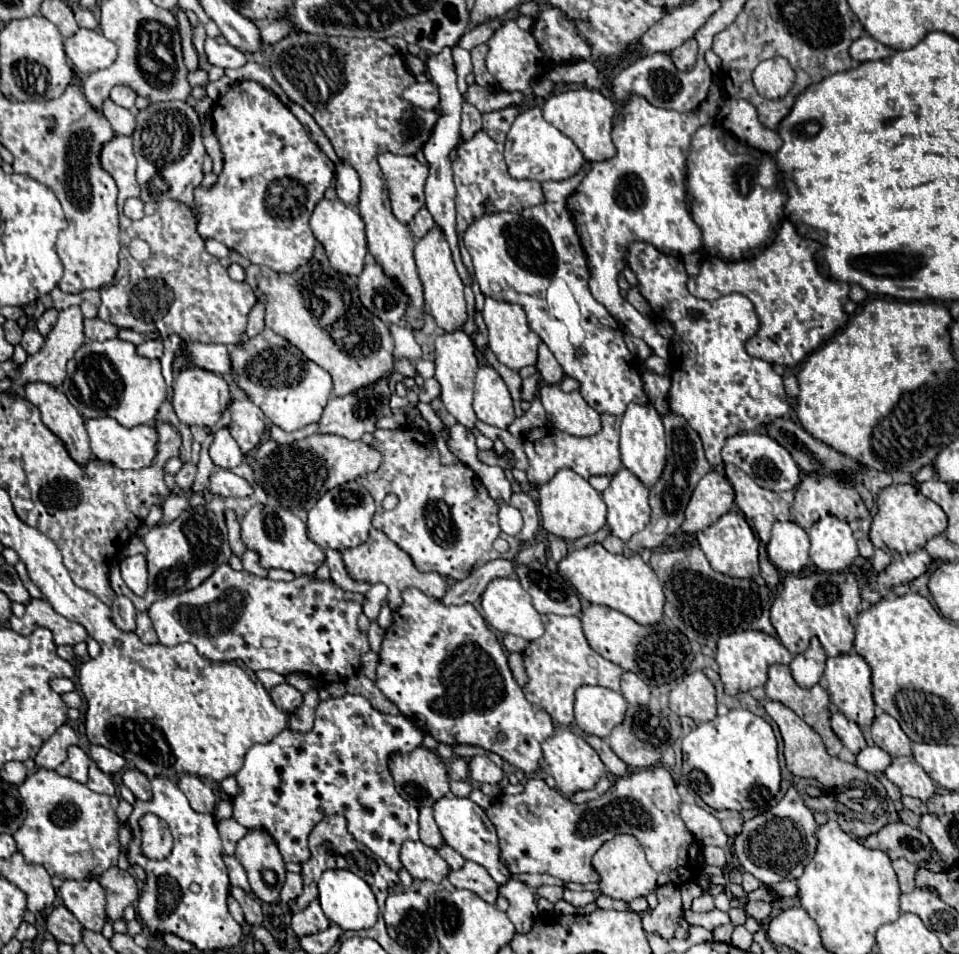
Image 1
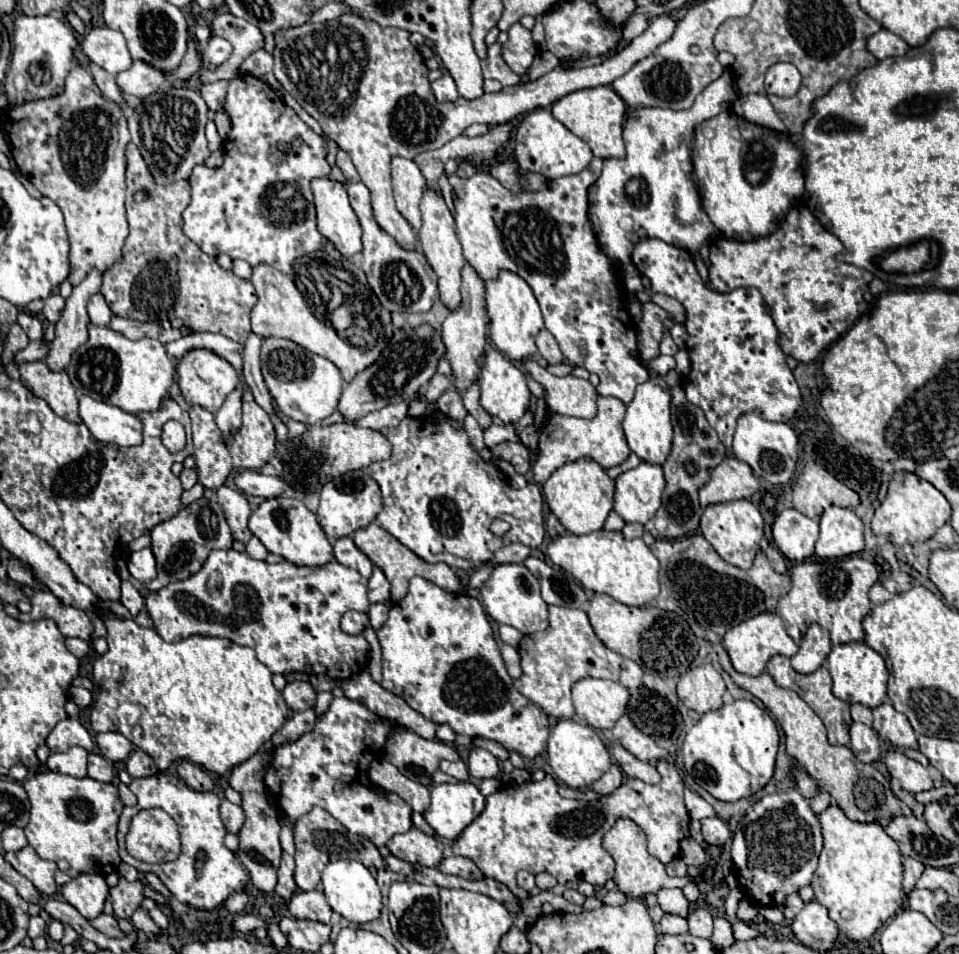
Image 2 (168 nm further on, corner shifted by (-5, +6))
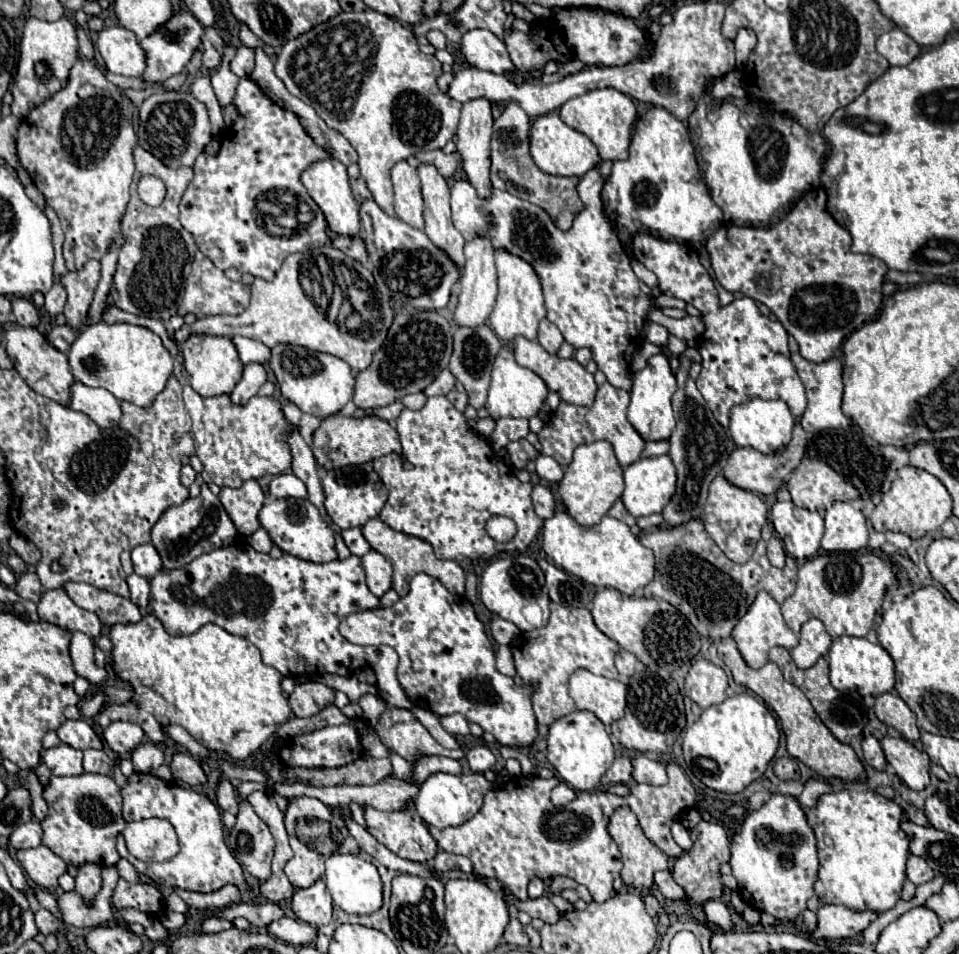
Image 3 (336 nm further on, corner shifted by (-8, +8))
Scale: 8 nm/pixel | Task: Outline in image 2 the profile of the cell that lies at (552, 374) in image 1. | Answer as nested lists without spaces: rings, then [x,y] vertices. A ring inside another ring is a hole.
[[[540,330],[540,334],[536,336],[536,346],[538,346],[540,356],[548,364],[562,364],[564,362],[564,356],[562,356],[562,352],[558,348],[558,342],[548,330]]]

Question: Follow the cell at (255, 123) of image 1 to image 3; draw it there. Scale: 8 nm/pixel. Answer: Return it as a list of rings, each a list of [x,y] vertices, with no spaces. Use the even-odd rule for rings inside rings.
[[[241,78],[233,104],[237,106],[239,116],[227,128],[219,152],[215,156],[205,156],[203,152],[195,160],[195,178],[183,192],[179,220],[193,234],[197,248],[219,270],[235,268],[241,274],[273,280],[289,254],[307,252],[307,248],[319,248],[329,240],[325,216],[299,180],[301,172],[311,162],[327,158],[329,154],[311,140],[293,112],[271,102],[251,78]]]

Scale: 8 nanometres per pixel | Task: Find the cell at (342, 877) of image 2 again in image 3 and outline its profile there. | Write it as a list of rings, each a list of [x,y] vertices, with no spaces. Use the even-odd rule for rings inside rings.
[[[331,854],[325,860],[325,884],[333,902],[349,914],[373,914],[381,908],[381,878],[377,868],[355,854]]]

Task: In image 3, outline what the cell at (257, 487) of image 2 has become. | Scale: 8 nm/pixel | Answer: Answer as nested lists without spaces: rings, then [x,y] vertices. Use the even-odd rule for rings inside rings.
[[[293,472],[275,476],[269,484],[269,492],[275,498],[305,498],[307,496],[305,484]]]

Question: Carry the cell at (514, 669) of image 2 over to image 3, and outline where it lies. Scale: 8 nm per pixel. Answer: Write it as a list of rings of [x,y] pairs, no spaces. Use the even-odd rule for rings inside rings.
[[[499,646],[499,650],[497,650],[497,670],[505,676],[515,676],[515,664],[511,660],[509,646]]]

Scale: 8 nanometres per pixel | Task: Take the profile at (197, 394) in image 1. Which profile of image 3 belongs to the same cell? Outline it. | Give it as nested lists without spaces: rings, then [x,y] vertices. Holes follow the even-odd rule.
[[[191,334],[181,348],[183,354],[183,364],[185,364],[185,374],[187,382],[193,386],[195,392],[201,396],[219,396],[219,394],[229,394],[235,384],[241,380],[243,364],[239,360],[237,348],[231,338],[223,336],[209,336],[209,334]]]

